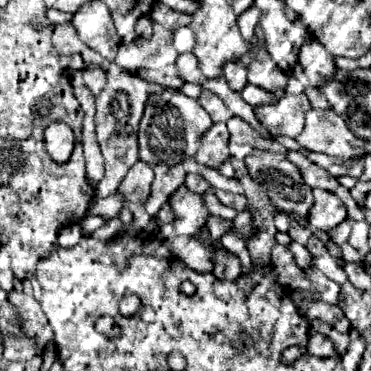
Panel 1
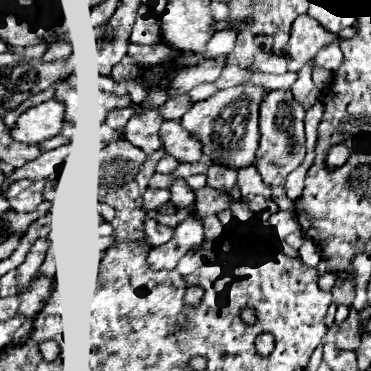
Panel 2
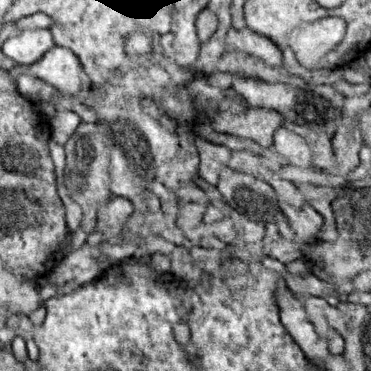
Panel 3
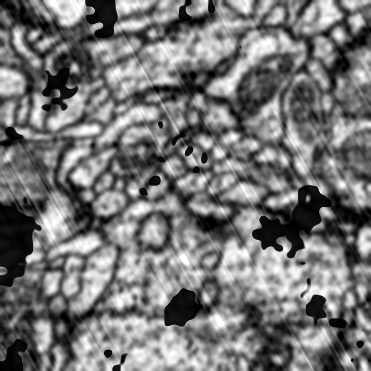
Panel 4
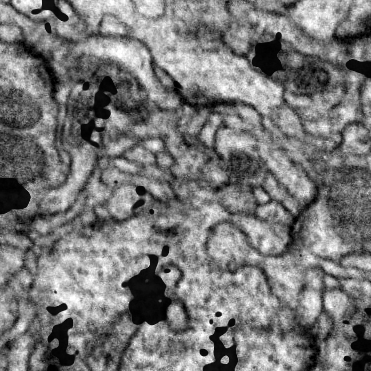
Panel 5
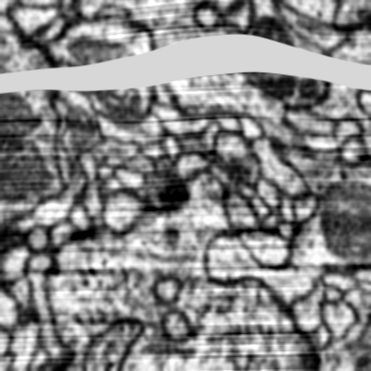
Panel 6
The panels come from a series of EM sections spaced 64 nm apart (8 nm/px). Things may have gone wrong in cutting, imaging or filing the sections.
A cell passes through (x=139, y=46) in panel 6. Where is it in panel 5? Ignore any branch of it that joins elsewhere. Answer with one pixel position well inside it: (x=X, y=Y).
(x=121, y=71)

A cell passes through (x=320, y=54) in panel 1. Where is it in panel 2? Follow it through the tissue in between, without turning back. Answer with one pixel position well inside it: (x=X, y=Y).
(x=57, y=51)

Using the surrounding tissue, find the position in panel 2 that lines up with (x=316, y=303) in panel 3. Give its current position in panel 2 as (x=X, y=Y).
(x=18, y=272)

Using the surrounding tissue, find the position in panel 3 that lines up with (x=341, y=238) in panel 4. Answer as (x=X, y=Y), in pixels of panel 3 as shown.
(x=50, y=292)

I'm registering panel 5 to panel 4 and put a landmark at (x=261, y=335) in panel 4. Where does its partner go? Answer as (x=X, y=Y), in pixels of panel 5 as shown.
(x=120, y=345)

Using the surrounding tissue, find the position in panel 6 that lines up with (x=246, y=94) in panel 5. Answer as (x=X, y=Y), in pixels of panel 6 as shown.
(x=246, y=105)

